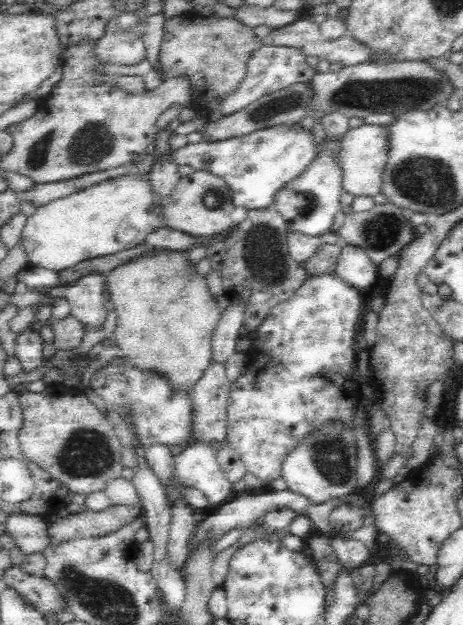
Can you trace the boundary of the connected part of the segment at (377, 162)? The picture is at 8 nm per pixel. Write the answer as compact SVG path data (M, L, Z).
M362 124L351 128L339 142L339 158L342 167L343 190L354 196L376 196L382 192L383 172L387 163L389 151L389 126Z

